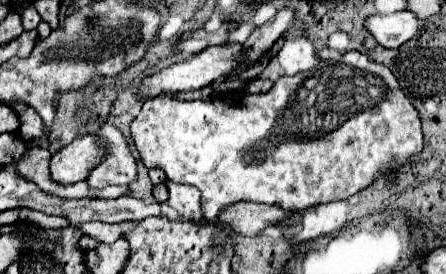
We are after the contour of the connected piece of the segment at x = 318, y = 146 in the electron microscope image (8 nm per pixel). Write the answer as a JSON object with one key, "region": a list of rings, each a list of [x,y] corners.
{"region":[[[355,50],[345,52],[339,60],[321,60],[313,70],[299,72],[293,76],[281,76],[273,84],[273,88],[263,94],[245,94],[245,96],[235,96],[235,98],[227,98],[227,100],[193,100],[193,102],[177,100],[173,96],[157,96],[153,100],[145,100],[139,116],[131,122],[131,138],[133,138],[133,144],[139,152],[145,168],[163,168],[171,182],[191,184],[191,186],[199,188],[201,210],[203,210],[205,220],[209,220],[209,222],[213,222],[217,218],[217,212],[221,212],[221,208],[225,208],[233,202],[241,202],[241,200],[263,202],[263,204],[271,204],[271,206],[275,204],[285,212],[299,212],[299,210],[305,210],[305,208],[311,208],[317,204],[347,200],[353,194],[357,194],[359,190],[367,188],[367,184],[371,184],[375,180],[379,170],[399,168],[401,164],[405,164],[407,158],[415,156],[423,148],[423,134],[421,134],[421,122],[419,122],[417,110],[411,106],[411,102],[399,88],[391,70],[383,64],[371,62],[369,56],[355,52]]]}

